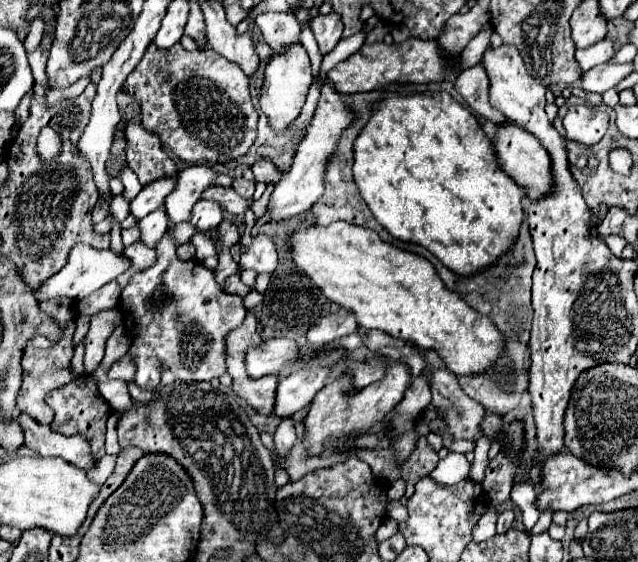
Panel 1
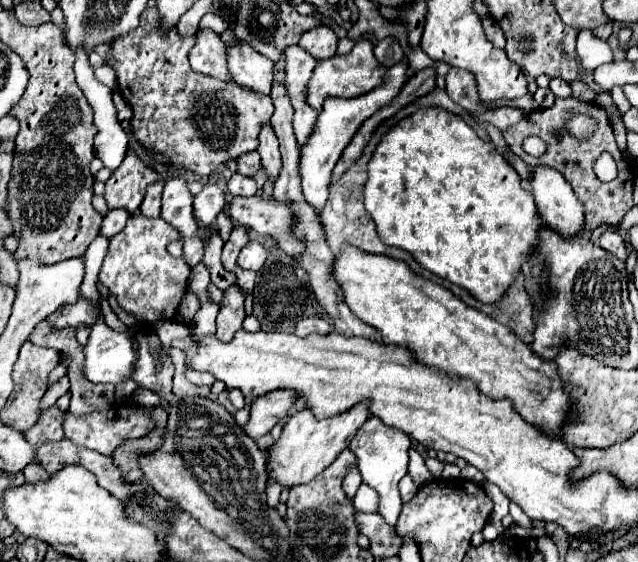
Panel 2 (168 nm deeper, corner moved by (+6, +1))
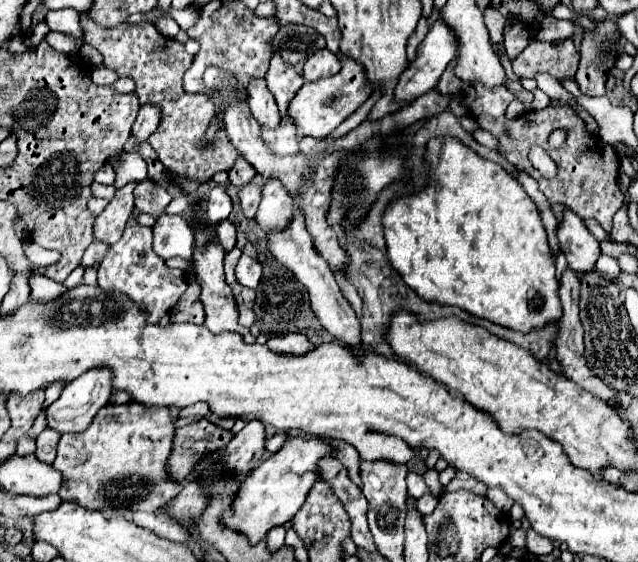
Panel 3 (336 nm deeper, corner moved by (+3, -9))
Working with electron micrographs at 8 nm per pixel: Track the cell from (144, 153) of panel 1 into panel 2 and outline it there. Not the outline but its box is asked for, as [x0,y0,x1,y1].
[106,152,160,212]

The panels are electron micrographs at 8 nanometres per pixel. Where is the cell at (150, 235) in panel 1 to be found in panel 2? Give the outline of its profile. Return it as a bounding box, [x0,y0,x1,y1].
[140,180,166,218]

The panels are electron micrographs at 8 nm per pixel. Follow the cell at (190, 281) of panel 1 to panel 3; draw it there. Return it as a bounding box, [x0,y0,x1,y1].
[99,216,187,324]

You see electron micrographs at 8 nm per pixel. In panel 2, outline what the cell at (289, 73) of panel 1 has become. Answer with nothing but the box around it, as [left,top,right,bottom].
[258,124,282,182]

